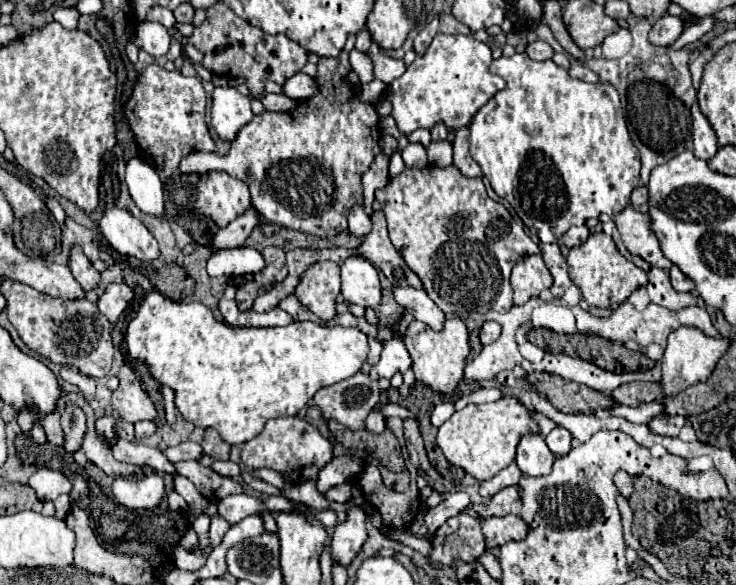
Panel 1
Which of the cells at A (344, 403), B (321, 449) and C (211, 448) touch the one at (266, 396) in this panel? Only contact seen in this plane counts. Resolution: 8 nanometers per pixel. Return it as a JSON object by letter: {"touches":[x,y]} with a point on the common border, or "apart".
{"A":{"touches":[333,383]},"B":{"touches":[267,422]},"C":{"touches":[217,433]}}

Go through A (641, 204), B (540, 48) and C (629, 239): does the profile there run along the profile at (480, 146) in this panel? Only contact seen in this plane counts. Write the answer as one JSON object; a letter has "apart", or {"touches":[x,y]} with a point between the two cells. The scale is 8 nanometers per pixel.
{"A":{"touches":[631,194]},"B":{"touches":[536,59]},"C":{"touches":[621,210]}}

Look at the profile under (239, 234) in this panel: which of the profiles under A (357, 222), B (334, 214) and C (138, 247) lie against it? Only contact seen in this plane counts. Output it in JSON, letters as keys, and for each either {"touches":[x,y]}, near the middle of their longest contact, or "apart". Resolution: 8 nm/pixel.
{"A":"apart","B":{"touches":[256,212]},"C":"apart"}

